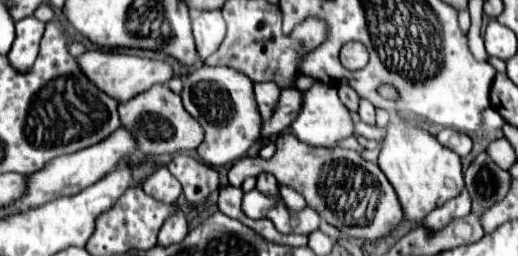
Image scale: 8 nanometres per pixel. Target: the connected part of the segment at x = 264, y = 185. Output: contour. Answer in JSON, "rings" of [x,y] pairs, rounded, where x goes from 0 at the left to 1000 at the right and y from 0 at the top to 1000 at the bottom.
{"rings":[[[500,676],[496,684],[496,738],[504,754],[523,754],[523,762],[539,754],[535,707],[531,707],[531,691],[523,691],[523,676]]]}

